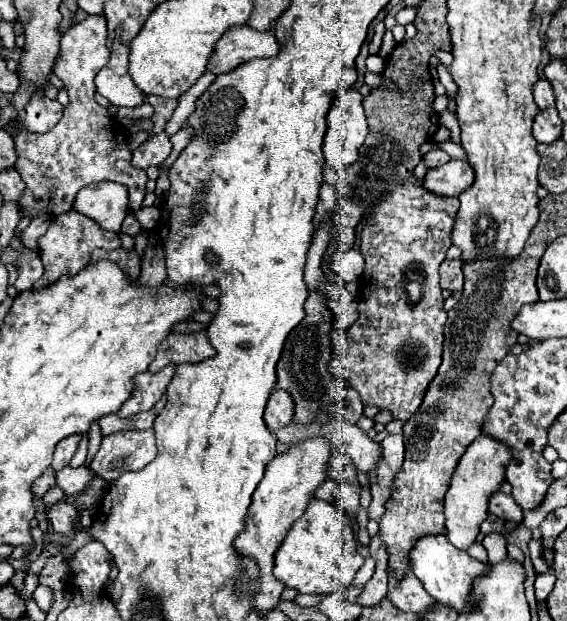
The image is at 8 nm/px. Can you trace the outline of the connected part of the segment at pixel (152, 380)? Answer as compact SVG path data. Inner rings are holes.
M168 364L156 374L152 374L152 372L138 374L134 380L136 388L132 392L132 398L122 404L118 416L128 418L128 416L134 416L138 412L152 408L160 400L160 396L166 392L166 386L170 384L174 372L176 372L176 364Z

